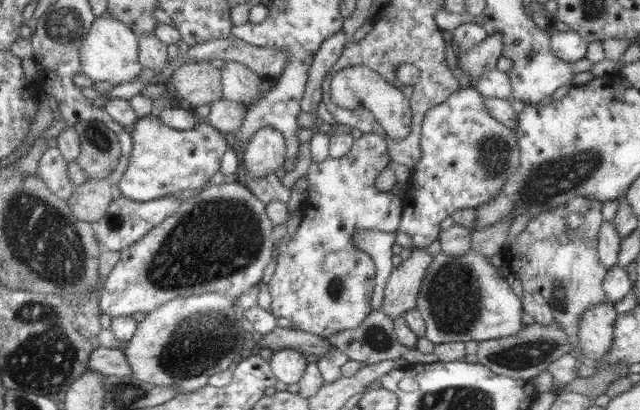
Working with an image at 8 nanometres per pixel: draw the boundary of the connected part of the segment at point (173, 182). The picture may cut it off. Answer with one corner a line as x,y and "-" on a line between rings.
155,112
133,123
132,149
125,171
117,182
120,193
132,201
150,201
183,189
203,187
219,170
221,155
231,146
210,124
199,122
192,129
178,130
164,125

